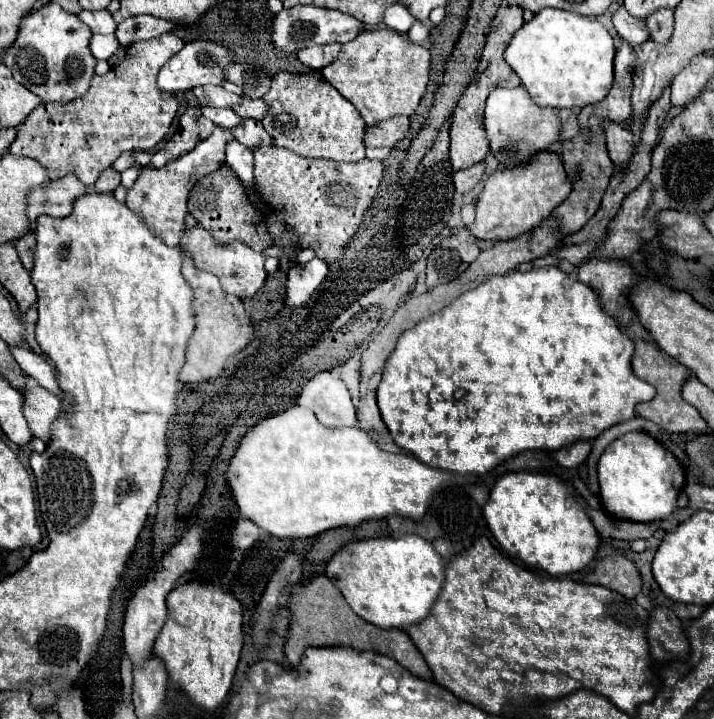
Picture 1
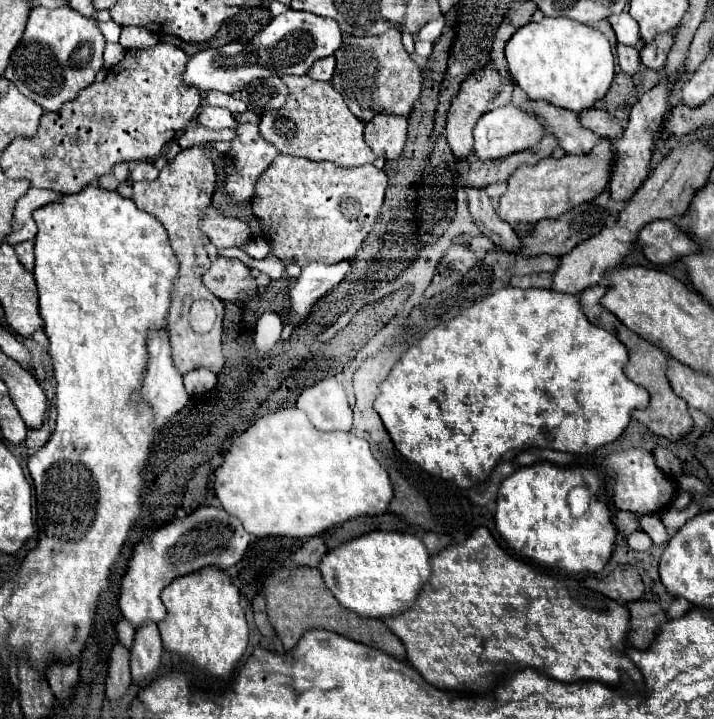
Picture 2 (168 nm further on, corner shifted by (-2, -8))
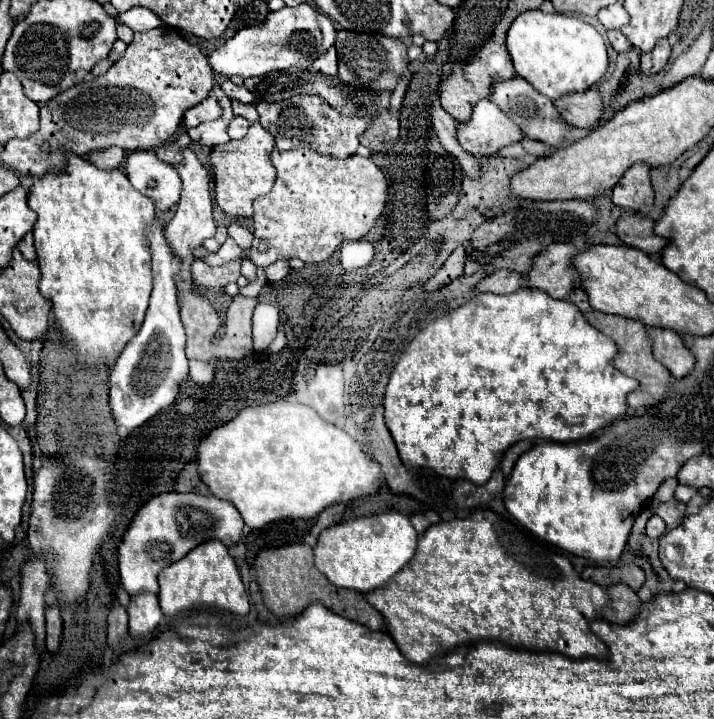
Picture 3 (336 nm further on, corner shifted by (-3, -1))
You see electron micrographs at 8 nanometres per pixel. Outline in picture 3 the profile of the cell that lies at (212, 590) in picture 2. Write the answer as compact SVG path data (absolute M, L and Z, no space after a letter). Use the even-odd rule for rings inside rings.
M208 540L192 548L182 560L164 568L158 576L158 582L160 582L158 598L164 616L176 616L202 604L204 608L220 608L242 618L248 614L250 608L248 594L240 580L234 558L220 540Z

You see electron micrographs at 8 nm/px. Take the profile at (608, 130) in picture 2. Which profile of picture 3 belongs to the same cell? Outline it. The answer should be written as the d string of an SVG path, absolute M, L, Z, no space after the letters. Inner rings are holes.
M596 88L560 96L554 100L554 106L564 122L574 128L592 128L602 114L602 98Z

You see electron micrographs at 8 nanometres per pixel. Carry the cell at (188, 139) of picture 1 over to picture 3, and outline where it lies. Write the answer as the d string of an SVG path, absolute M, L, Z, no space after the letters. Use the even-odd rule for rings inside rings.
M236 116L232 120L232 124L228 126L228 134L230 134L232 140L240 140L248 132L248 128L250 128L250 122L246 118L242 118L242 116Z

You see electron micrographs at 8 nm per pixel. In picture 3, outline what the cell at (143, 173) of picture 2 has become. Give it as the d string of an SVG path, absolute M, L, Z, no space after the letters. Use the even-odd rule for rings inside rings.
M164 144L156 150L156 156L168 164L178 164L180 162L180 148L176 144Z

